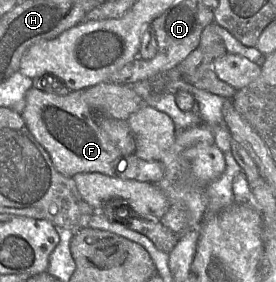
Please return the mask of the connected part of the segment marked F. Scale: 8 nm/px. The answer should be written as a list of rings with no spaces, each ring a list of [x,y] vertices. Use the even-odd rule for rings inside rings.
[[[31,87],[25,99],[25,109],[21,114],[24,122],[47,151],[58,172],[67,177],[86,172],[115,176],[116,160],[123,155],[94,121],[92,110],[85,100],[85,90],[59,96]]]

